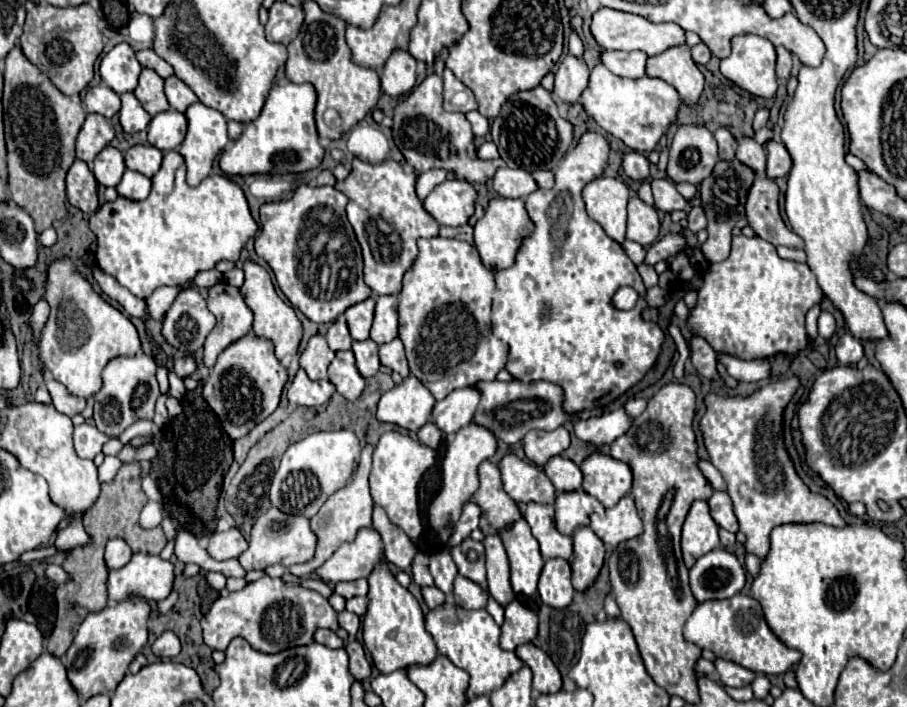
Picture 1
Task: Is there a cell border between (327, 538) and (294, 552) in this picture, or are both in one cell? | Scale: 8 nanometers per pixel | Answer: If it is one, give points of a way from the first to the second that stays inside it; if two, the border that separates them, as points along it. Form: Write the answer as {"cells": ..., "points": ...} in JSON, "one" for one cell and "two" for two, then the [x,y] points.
{"cells":"two","points":[[262,573],[266,568],[275,564],[288,568],[308,562],[308,560],[314,557],[317,536],[310,528],[309,519]]}

